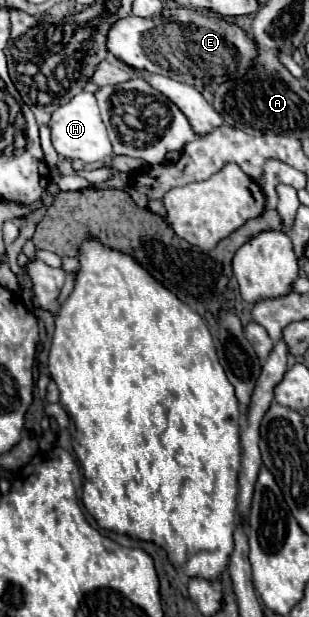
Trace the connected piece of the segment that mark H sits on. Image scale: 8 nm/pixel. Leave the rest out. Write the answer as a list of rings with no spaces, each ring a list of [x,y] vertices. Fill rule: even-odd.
[[[81,92],[77,96],[73,96],[67,104],[59,106],[51,114],[49,128],[51,128],[51,140],[53,140],[57,154],[65,156],[67,160],[81,158],[83,162],[99,162],[99,160],[105,162],[113,156],[113,148],[107,138],[107,130],[99,116],[99,106],[91,92]]]

